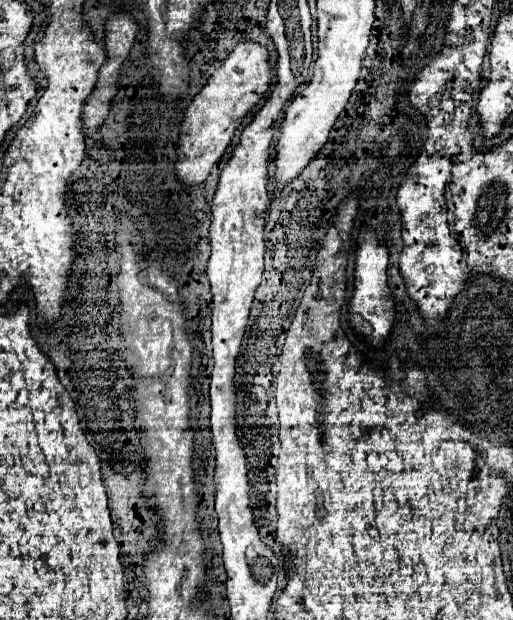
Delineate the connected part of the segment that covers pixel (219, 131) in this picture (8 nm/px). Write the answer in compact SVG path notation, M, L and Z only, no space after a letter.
M244 40L240 42L224 64L210 76L206 86L194 96L186 110L180 140L178 140L178 164L176 172L186 184L200 184L208 178L210 170L220 162L222 154L232 142L236 128L244 122L248 110L262 100L270 90L270 52L266 46Z

